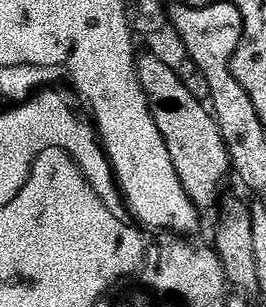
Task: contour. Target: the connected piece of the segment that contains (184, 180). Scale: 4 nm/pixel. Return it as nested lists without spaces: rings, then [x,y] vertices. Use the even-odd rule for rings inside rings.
[[[146,54],[143,58],[141,55],[137,63],[140,88],[146,93],[146,102],[150,106],[152,120],[156,120],[156,128],[160,128],[160,136],[164,136],[164,144],[168,144],[168,156],[172,156],[180,184],[184,184],[184,190],[197,210],[206,212],[214,205],[215,209],[220,202],[218,185],[232,174],[228,148],[224,144],[224,136],[220,136],[218,122],[207,103],[184,88],[184,80],[180,80],[173,65],[170,67],[154,54]]]

